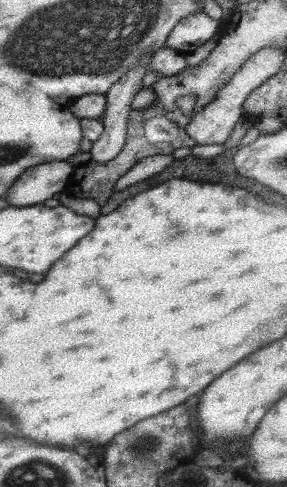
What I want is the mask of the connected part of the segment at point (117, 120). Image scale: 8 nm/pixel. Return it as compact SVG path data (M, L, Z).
M152 53L140 55L136 67L131 69L123 78L120 78L105 93L106 106L101 115L102 132L90 146L90 159L97 163L105 163L113 159L123 147L127 113L130 110L131 100L139 91L143 77Z

